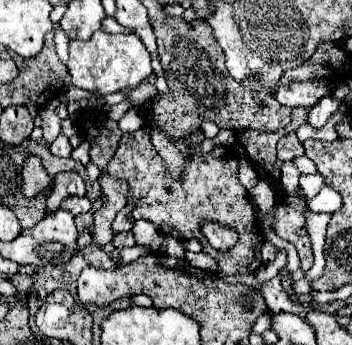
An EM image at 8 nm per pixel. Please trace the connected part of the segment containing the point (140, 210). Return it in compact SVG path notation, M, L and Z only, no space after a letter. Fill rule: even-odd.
M145 128L123 134L119 140L119 150L113 156L113 166L107 166L107 172L117 180L127 180L129 184L129 198L127 204L133 208L135 220L149 220L161 232L179 238L191 240L197 238L203 244L203 252L211 254L219 270L223 274L239 274L247 272L253 274L261 266L259 246L263 242L261 228L257 226L257 218L253 214L251 202L247 198L247 190L237 180L239 160L227 146L217 146L209 154L193 156L189 168L183 172L181 180L171 180L165 176L163 160L151 144L149 132ZM211 220L225 228L233 228L239 234L239 240L233 248L221 252L213 246L207 246L207 238L201 234L201 222Z

